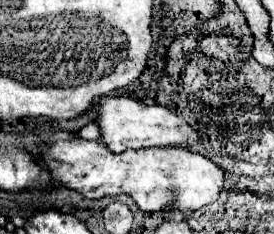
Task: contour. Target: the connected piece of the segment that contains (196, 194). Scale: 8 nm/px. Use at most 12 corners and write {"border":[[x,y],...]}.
{"border":[[42,145],[52,179],[142,211],[200,209],[226,171],[200,153]]}

